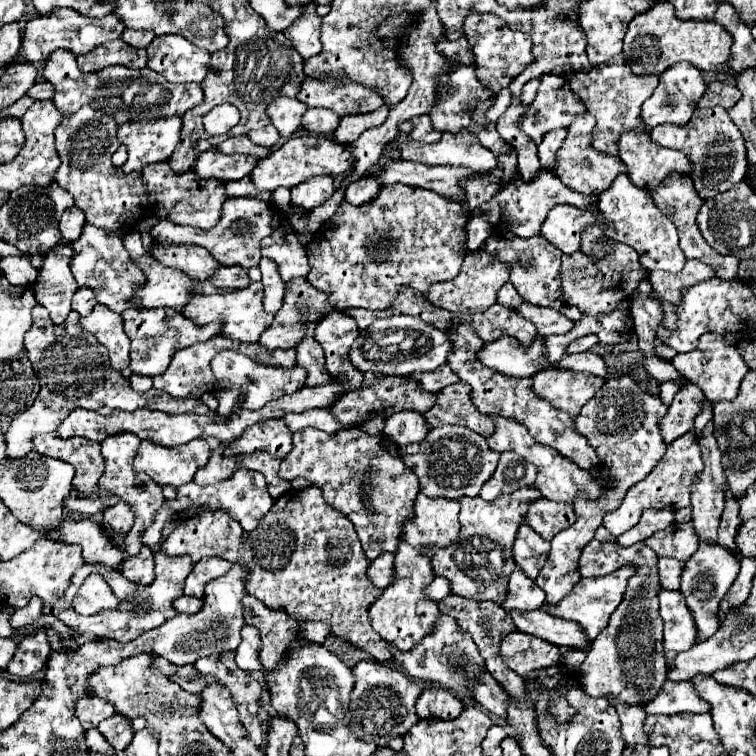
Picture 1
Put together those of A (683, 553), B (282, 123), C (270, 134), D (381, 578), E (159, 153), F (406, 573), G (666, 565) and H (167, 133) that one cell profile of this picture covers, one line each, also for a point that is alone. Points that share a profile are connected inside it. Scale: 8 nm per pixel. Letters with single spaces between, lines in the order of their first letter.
A
B
C
D
E H
F
G

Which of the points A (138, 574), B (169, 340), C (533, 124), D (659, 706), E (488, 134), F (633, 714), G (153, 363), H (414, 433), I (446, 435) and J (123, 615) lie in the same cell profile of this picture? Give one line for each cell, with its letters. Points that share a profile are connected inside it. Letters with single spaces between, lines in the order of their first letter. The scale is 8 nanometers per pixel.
A
B G
C
D
E
F
H
I
J

